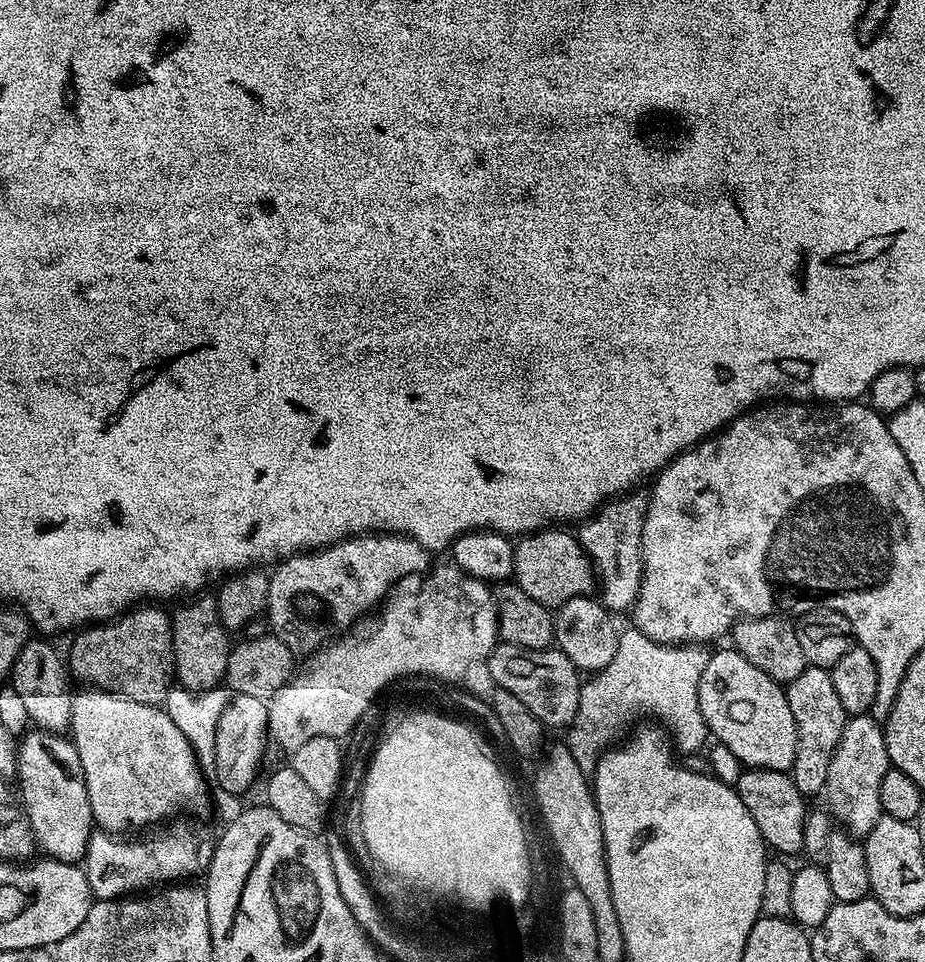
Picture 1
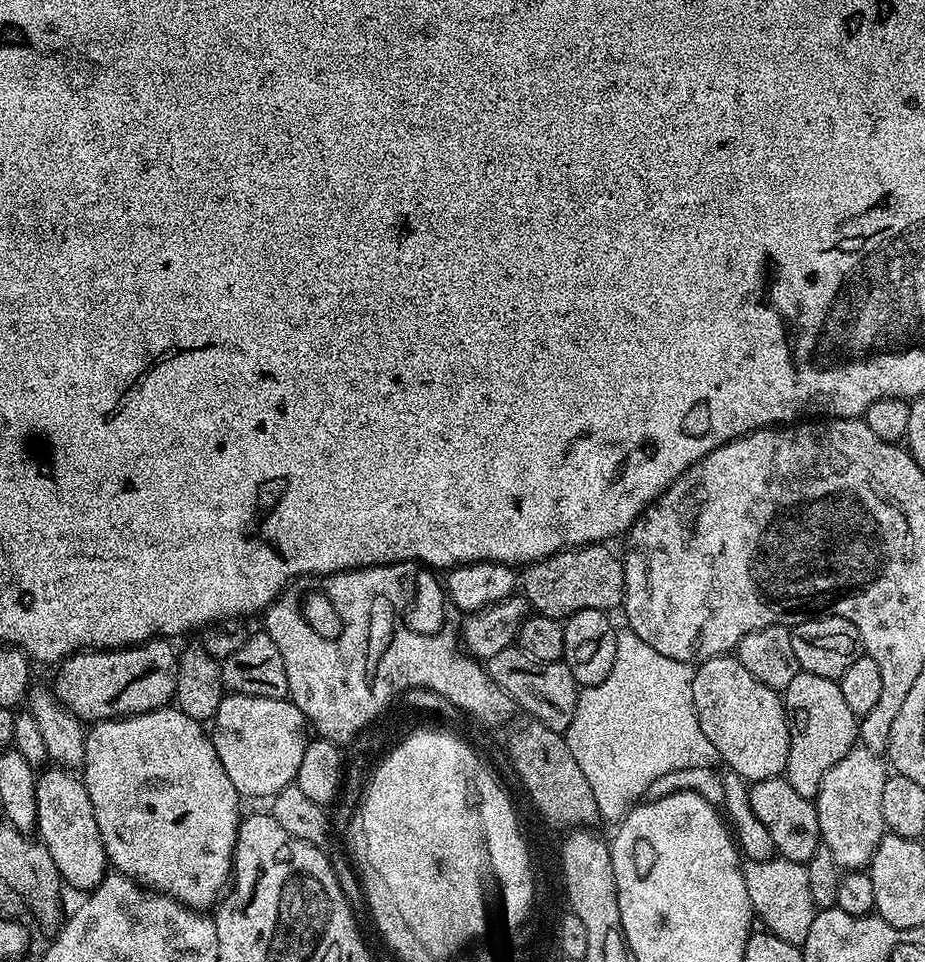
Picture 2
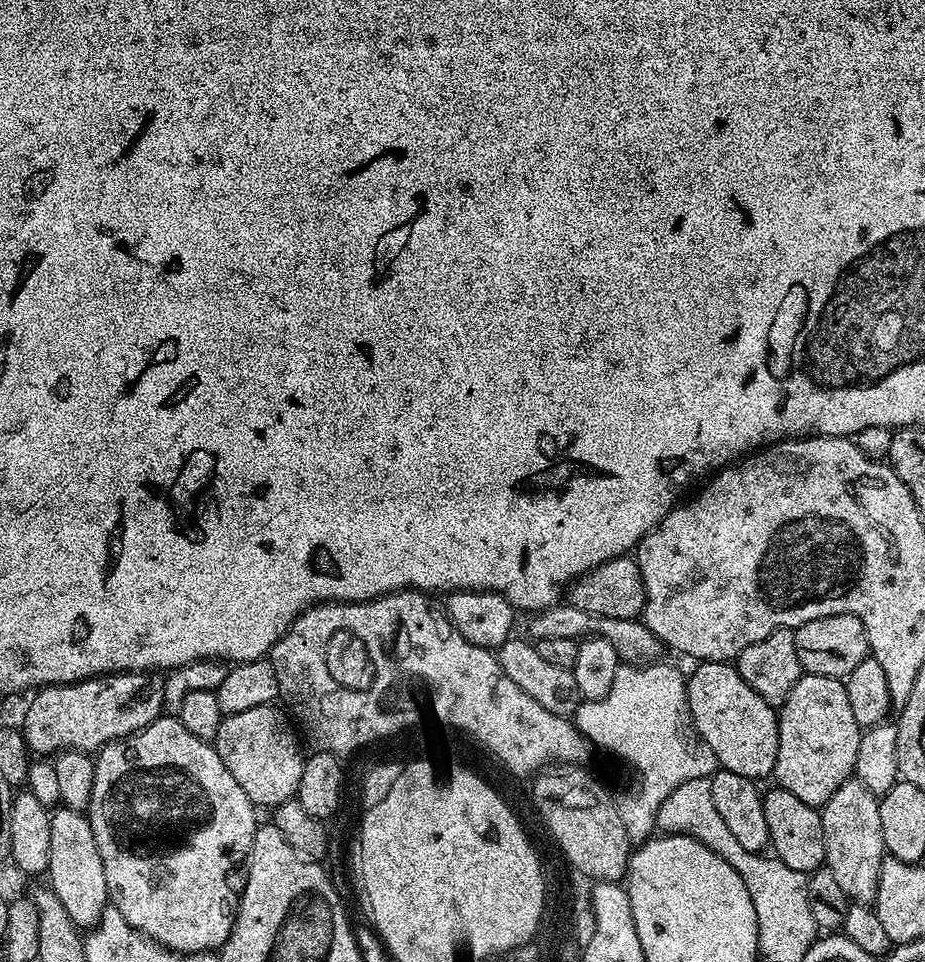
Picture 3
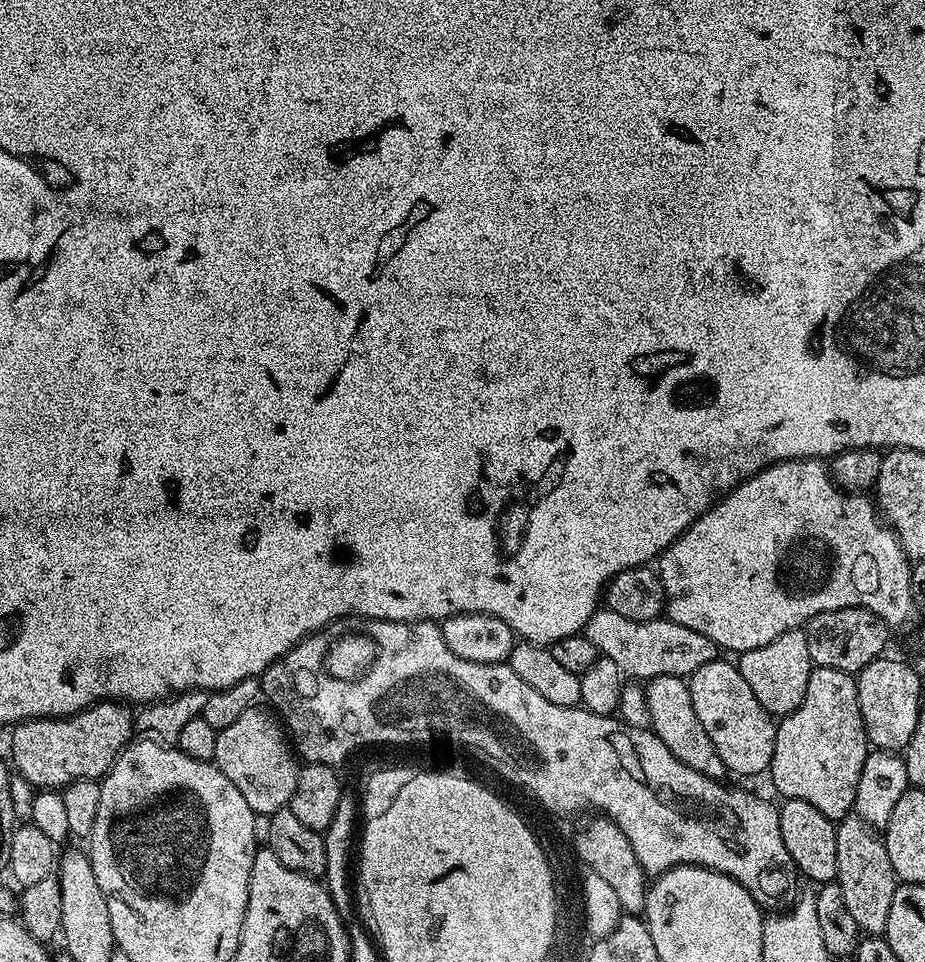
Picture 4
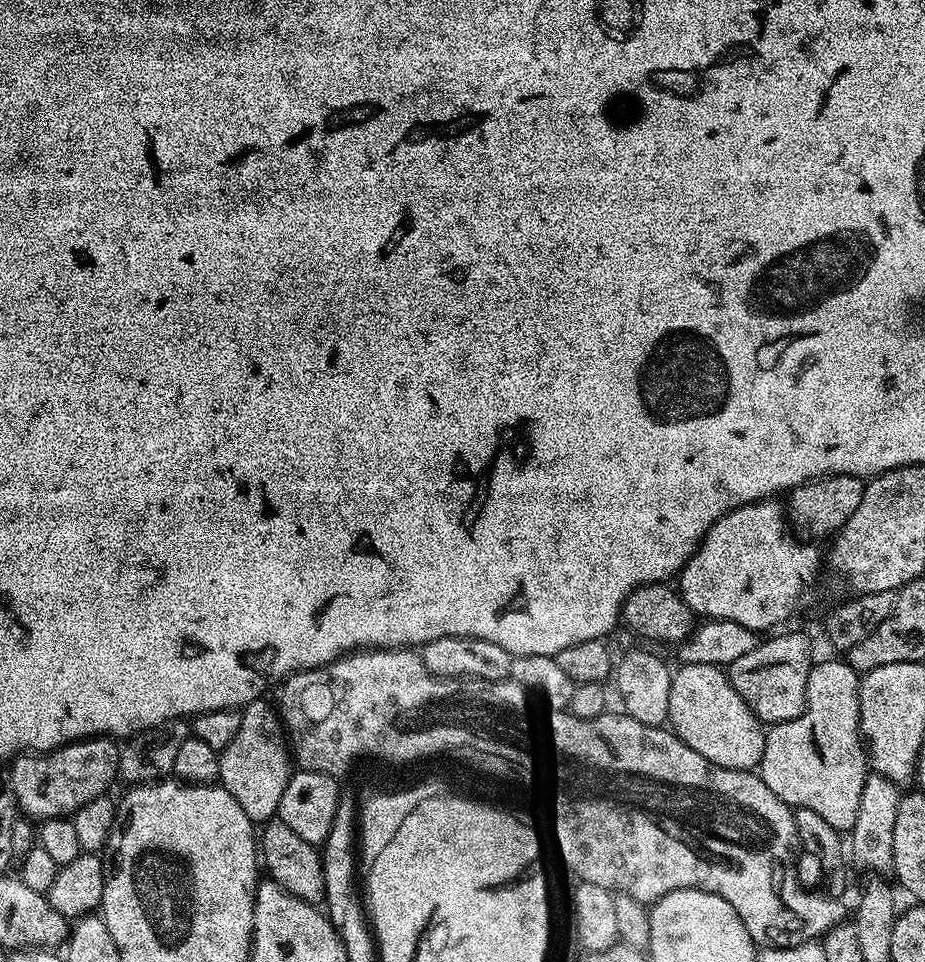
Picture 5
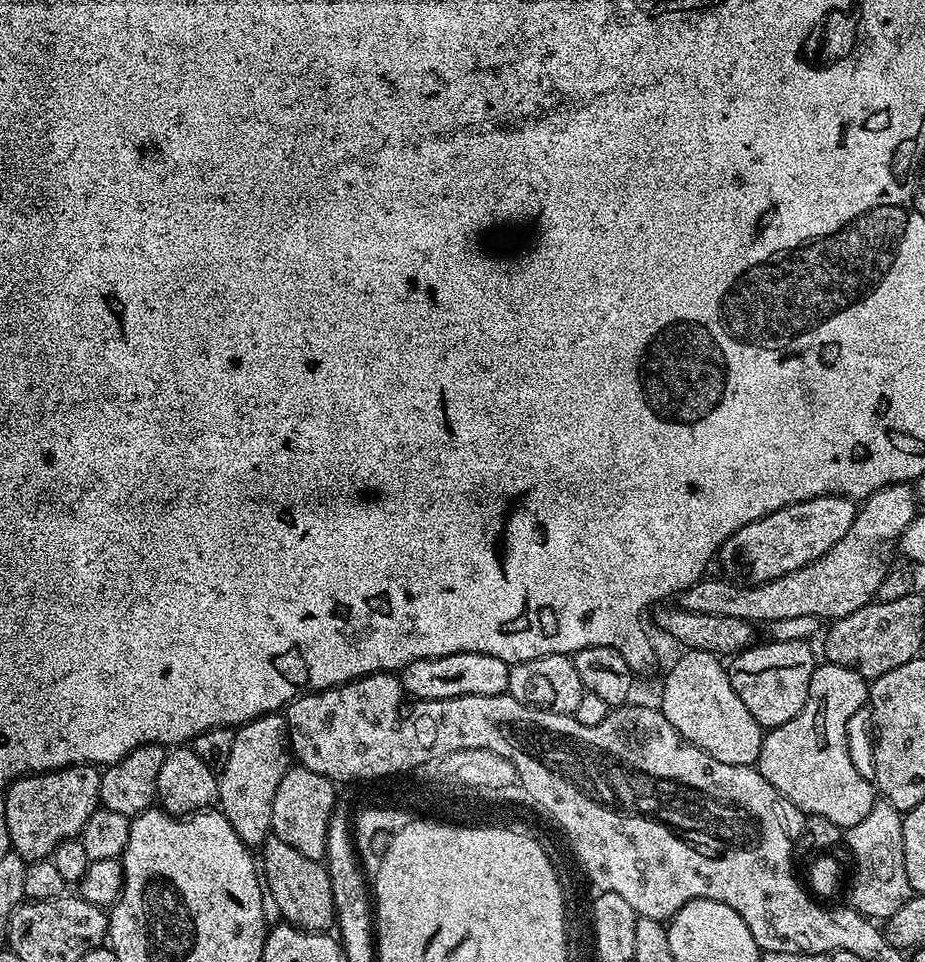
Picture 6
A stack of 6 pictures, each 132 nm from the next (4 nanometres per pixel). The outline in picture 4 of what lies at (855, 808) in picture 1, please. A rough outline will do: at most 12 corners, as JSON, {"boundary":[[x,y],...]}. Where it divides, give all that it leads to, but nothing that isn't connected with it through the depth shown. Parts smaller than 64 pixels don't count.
{"boundary":[[836,824],[836,883],[857,929],[881,935],[898,886],[883,839]]}

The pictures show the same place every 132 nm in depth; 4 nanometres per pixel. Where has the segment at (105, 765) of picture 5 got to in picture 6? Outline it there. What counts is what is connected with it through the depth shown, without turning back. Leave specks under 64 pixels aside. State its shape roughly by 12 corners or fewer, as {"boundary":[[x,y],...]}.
{"boundary":[[97,765],[7,785],[11,851],[46,860],[100,804]]}

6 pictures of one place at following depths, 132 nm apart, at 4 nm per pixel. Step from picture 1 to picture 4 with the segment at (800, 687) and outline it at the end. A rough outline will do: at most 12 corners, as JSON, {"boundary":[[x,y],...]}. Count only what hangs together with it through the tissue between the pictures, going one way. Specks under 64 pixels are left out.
{"boundary":[[813,667],[776,724],[784,800],[839,822],[870,751],[856,676]]}

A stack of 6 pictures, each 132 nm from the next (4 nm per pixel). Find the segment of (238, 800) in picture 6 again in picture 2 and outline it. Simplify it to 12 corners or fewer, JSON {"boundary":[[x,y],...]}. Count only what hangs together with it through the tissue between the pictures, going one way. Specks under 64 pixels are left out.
{"boundary":[[225,694],[210,721],[244,798],[293,783],[310,739],[291,699]]}

